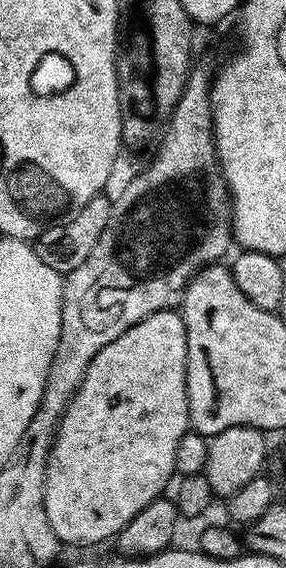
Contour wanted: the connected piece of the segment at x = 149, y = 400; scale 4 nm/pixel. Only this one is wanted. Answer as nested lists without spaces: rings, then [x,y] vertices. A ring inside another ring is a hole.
[[[163,310],[162,312],[154,312],[150,316],[146,316],[146,320],[142,320],[138,324],[134,324],[134,328],[130,328],[126,332],[122,332],[122,336],[118,336],[118,340],[114,340],[110,344],[106,344],[106,348],[102,348],[102,352],[98,352],[98,356],[94,356],[94,360],[90,364],[90,368],[86,372],[86,376],[82,380],[82,384],[78,388],[78,392],[74,396],[74,400],[66,408],[66,412],[60,421],[60,427],[56,429],[56,439],[52,444],[52,451],[48,457],[46,464],[46,476],[44,477],[44,499],[46,500],[46,516],[50,516],[50,528],[54,528],[54,532],[59,536],[61,543],[72,546],[96,546],[99,542],[115,539],[122,528],[126,528],[126,524],[130,524],[130,520],[134,520],[134,516],[138,516],[138,512],[142,512],[142,508],[146,508],[146,504],[150,504],[154,499],[161,497],[165,493],[164,490],[173,481],[176,474],[176,465],[174,464],[174,452],[178,448],[178,440],[182,440],[184,434],[189,433],[190,423],[188,421],[188,393],[186,392],[186,364],[188,363],[188,349],[186,348],[186,328],[184,327],[183,317],[176,310]]]

